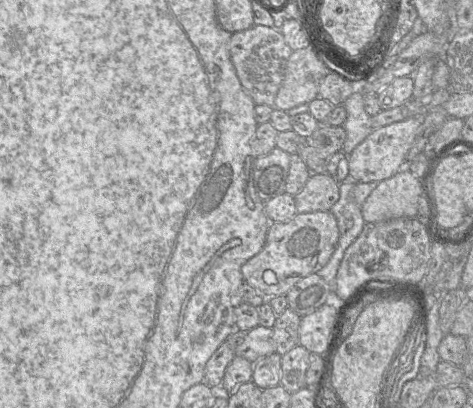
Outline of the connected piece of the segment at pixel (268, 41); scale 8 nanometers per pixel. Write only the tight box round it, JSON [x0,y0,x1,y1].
[230,25,291,106]

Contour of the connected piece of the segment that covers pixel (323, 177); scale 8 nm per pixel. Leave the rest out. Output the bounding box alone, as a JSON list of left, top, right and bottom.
[295,173,340,213]

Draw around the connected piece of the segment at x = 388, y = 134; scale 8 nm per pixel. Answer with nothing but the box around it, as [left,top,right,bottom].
[348,117,423,182]

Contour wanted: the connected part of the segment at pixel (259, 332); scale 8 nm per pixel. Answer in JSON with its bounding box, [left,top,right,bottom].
[235,325,276,363]

